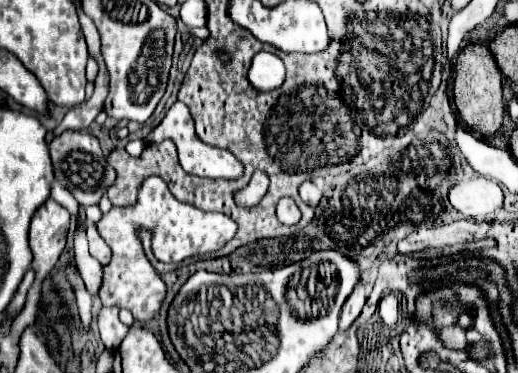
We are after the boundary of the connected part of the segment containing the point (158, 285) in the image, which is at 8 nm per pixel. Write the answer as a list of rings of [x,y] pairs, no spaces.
[[[150,176],[144,180],[138,194],[138,202],[134,206],[114,206],[108,214],[104,214],[96,228],[104,242],[110,246],[112,260],[104,266],[100,300],[104,306],[128,308],[140,322],[150,320],[158,312],[166,296],[166,284],[144,256],[142,244],[136,236],[138,226],[144,226],[152,232],[152,252],[162,262],[180,262],[190,256],[200,256],[208,254],[210,250],[218,250],[234,238],[238,228],[236,222],[223,213],[205,212],[178,202],[170,194],[166,183],[158,176]]]

